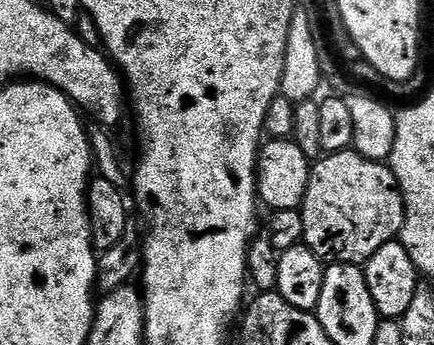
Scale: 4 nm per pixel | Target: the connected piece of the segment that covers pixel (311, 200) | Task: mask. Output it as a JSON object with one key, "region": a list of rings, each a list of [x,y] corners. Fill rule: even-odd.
{"region":[[[350,148],[325,154],[312,163],[307,184],[307,196],[300,208],[303,216],[304,245],[315,256],[329,264],[364,264],[383,244],[394,241],[405,223],[405,201],[393,170],[384,162],[367,160]]]}

